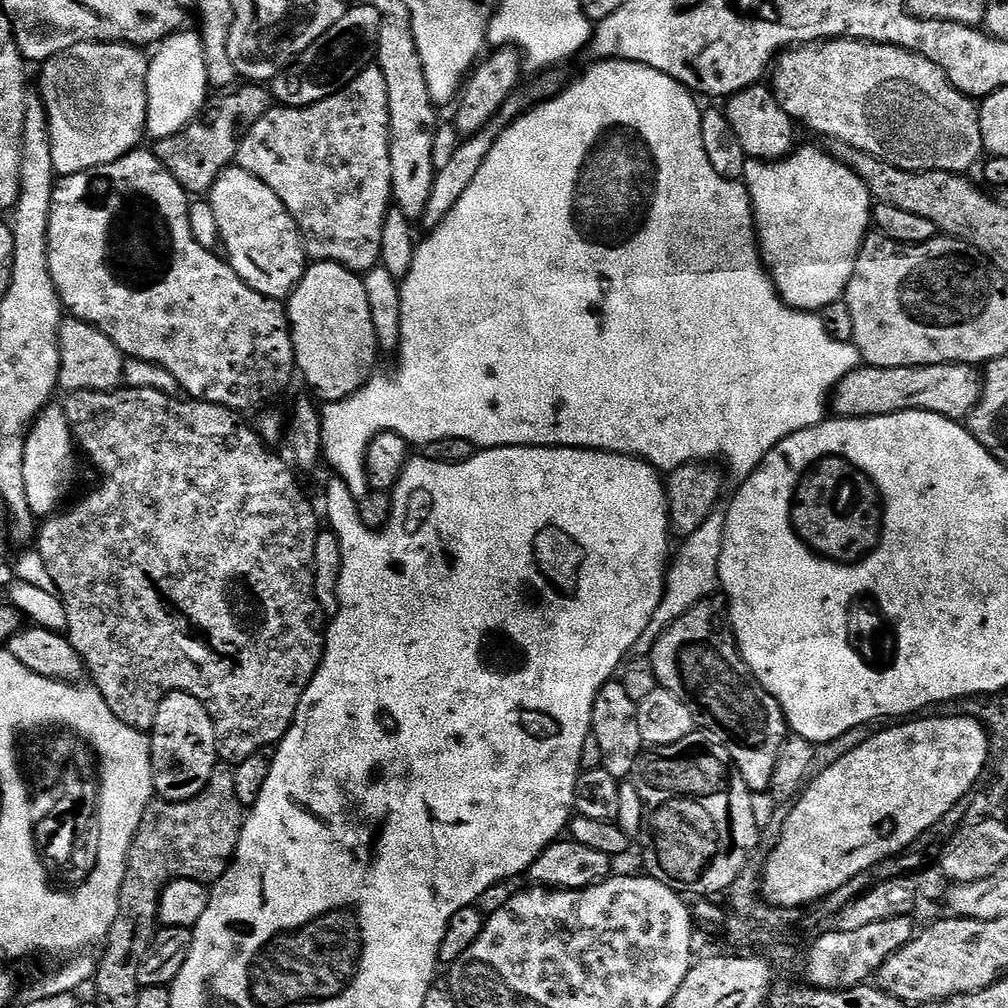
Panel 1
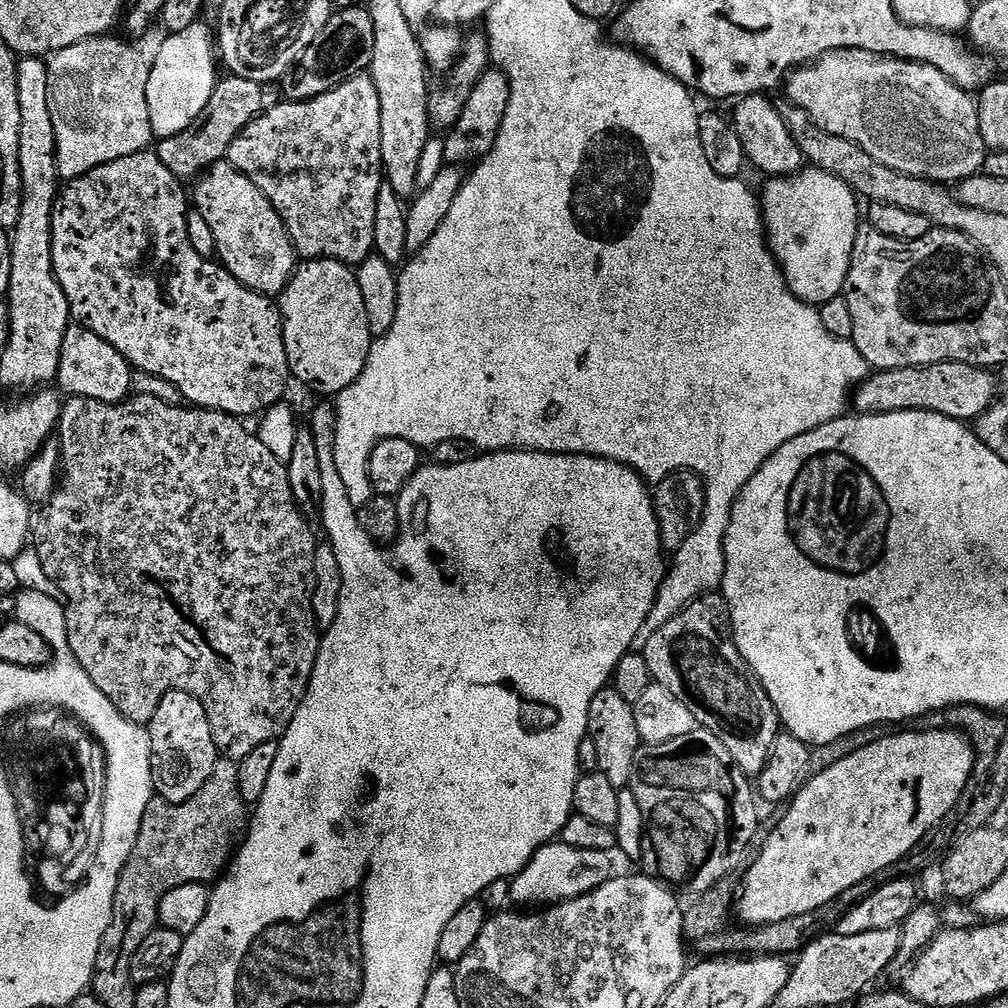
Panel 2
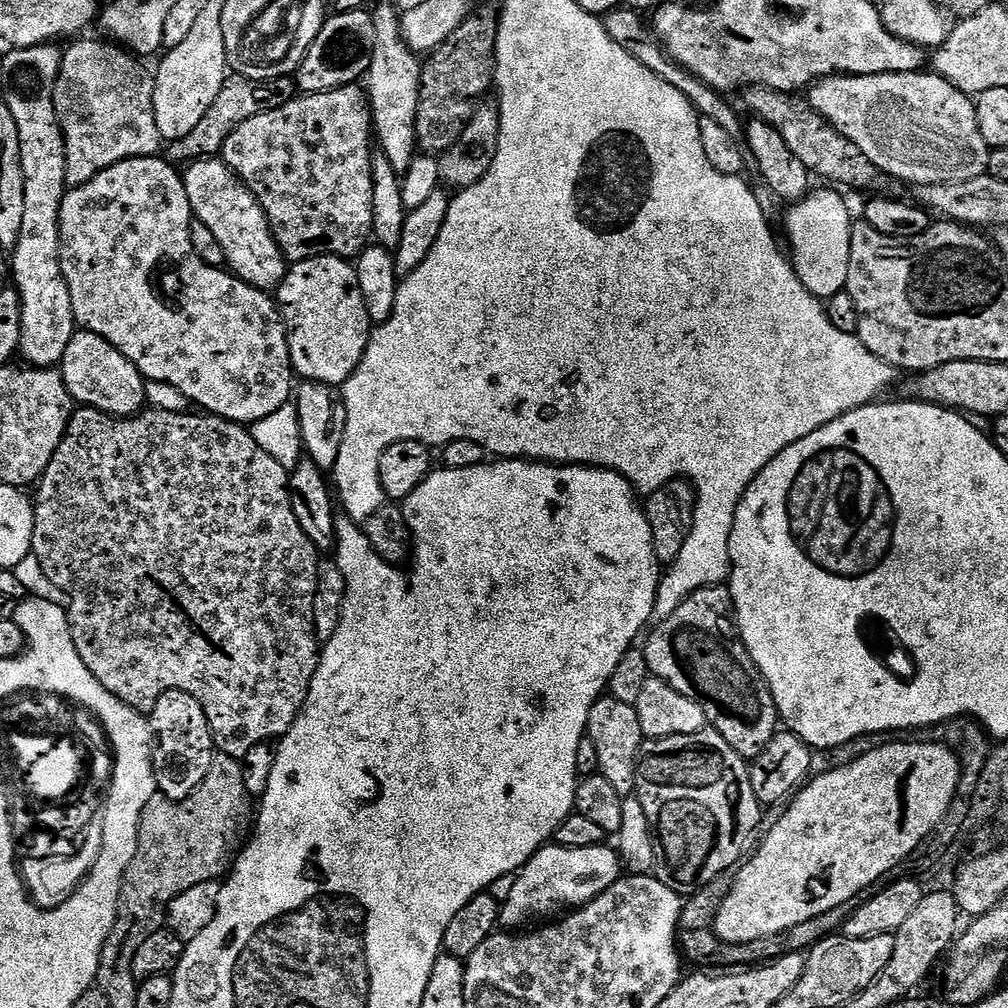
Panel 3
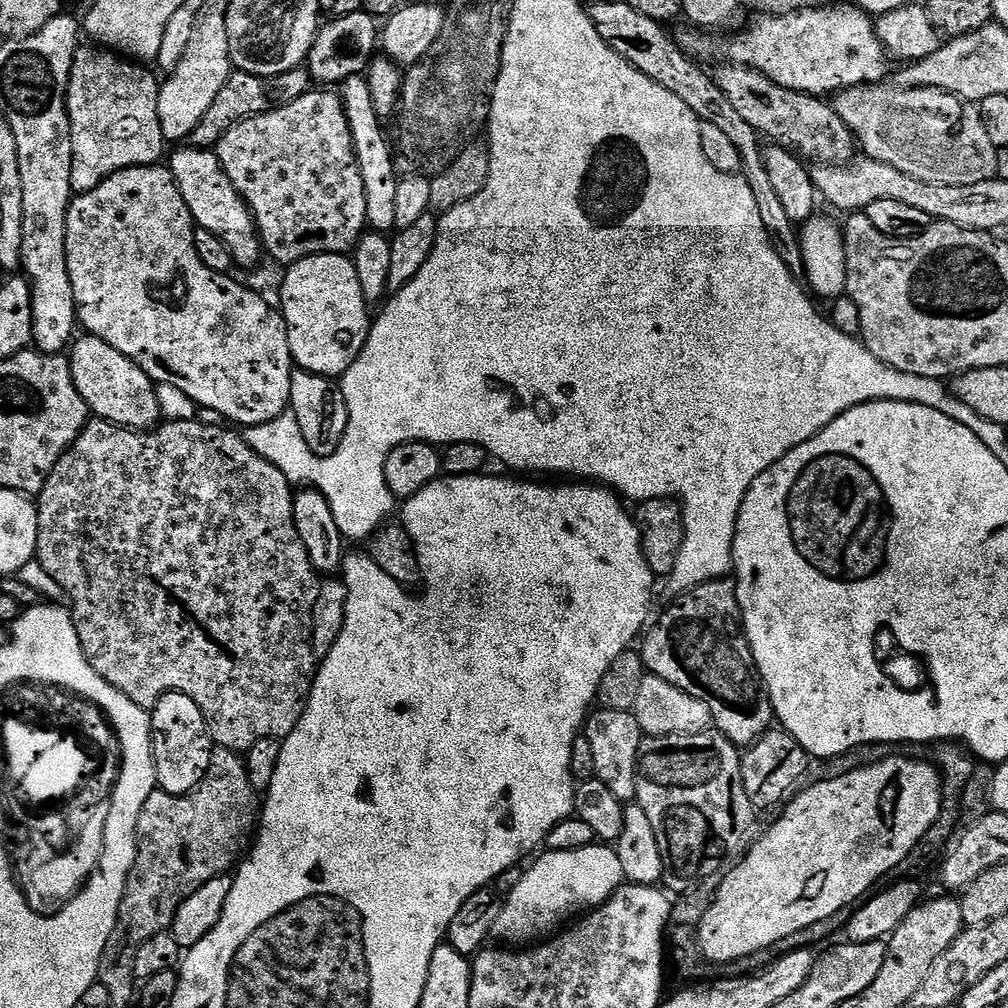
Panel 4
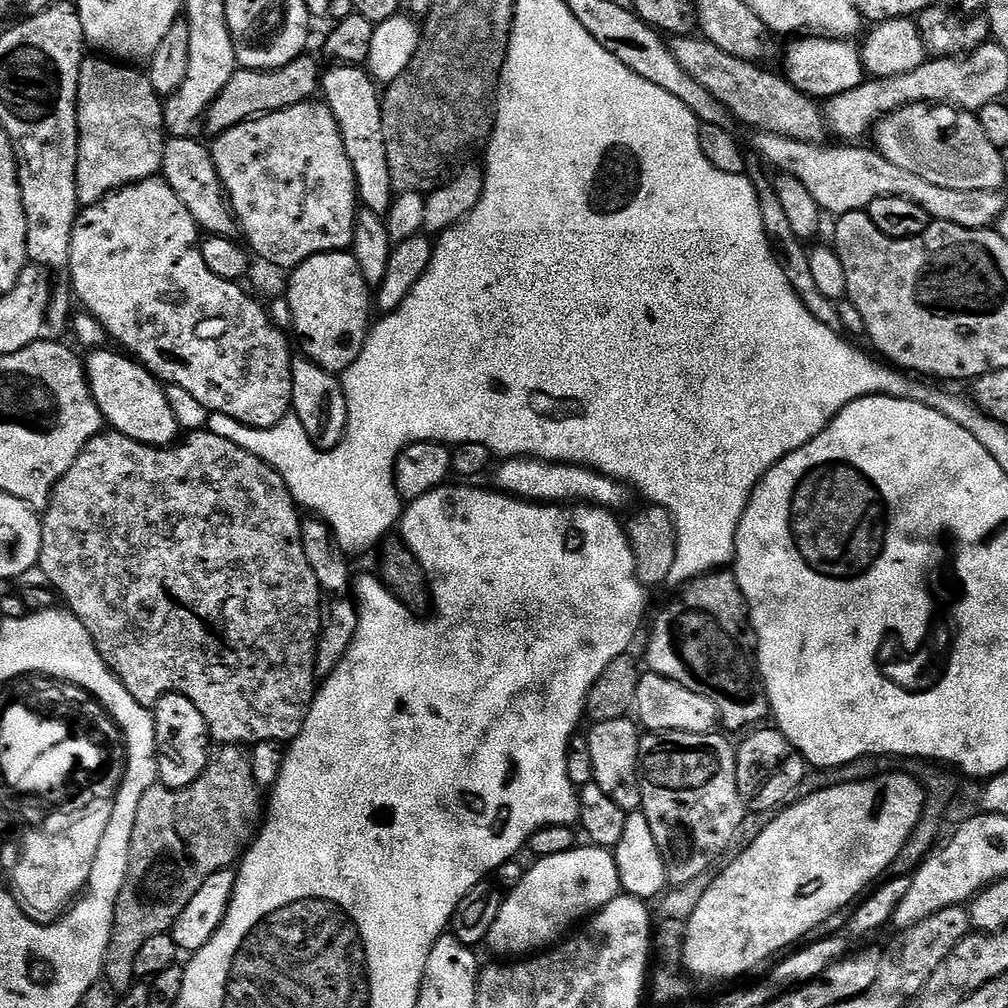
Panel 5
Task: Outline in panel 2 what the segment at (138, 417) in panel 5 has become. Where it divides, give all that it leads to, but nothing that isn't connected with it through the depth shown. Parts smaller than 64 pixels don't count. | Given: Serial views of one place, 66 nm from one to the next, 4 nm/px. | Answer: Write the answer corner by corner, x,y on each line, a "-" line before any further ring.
73,323
62,338
62,354
55,383
65,397
94,398
107,404
123,404
133,391
134,369
127,358
110,342
98,338
88,328

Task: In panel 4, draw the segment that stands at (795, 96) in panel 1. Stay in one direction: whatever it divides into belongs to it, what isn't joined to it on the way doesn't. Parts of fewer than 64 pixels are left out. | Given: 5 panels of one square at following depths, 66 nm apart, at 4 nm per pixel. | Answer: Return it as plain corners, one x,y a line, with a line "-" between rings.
888,82
879,84
862,84
859,88
845,88
842,92
835,93
834,107
838,118
846,122
846,126
851,130
853,137
864,147
863,155
870,160
886,162
886,166
894,166
894,170
902,170
902,174
910,174
922,182
938,182
942,186
974,186
974,182
986,182
987,180
997,179
998,154
994,142
990,142
990,134
986,134
986,126
978,122
975,115
968,116
965,101
953,92
938,90
937,88
902,88
893,86

